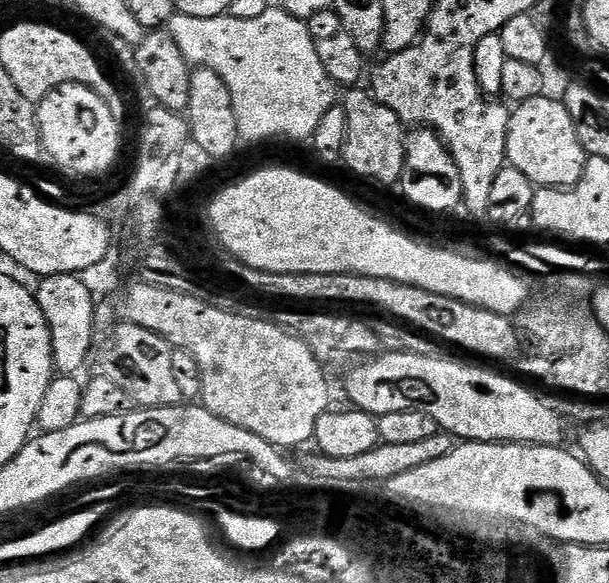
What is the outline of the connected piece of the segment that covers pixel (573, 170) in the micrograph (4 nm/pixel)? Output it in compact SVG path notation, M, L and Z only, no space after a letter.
M550 94L532 98L519 103L510 113L508 126L508 142L506 143L506 158L509 167L520 170L538 188L570 188L580 178L586 169L588 153L580 142L580 134L574 125L574 119L568 114L565 103L561 99L553 100Z

